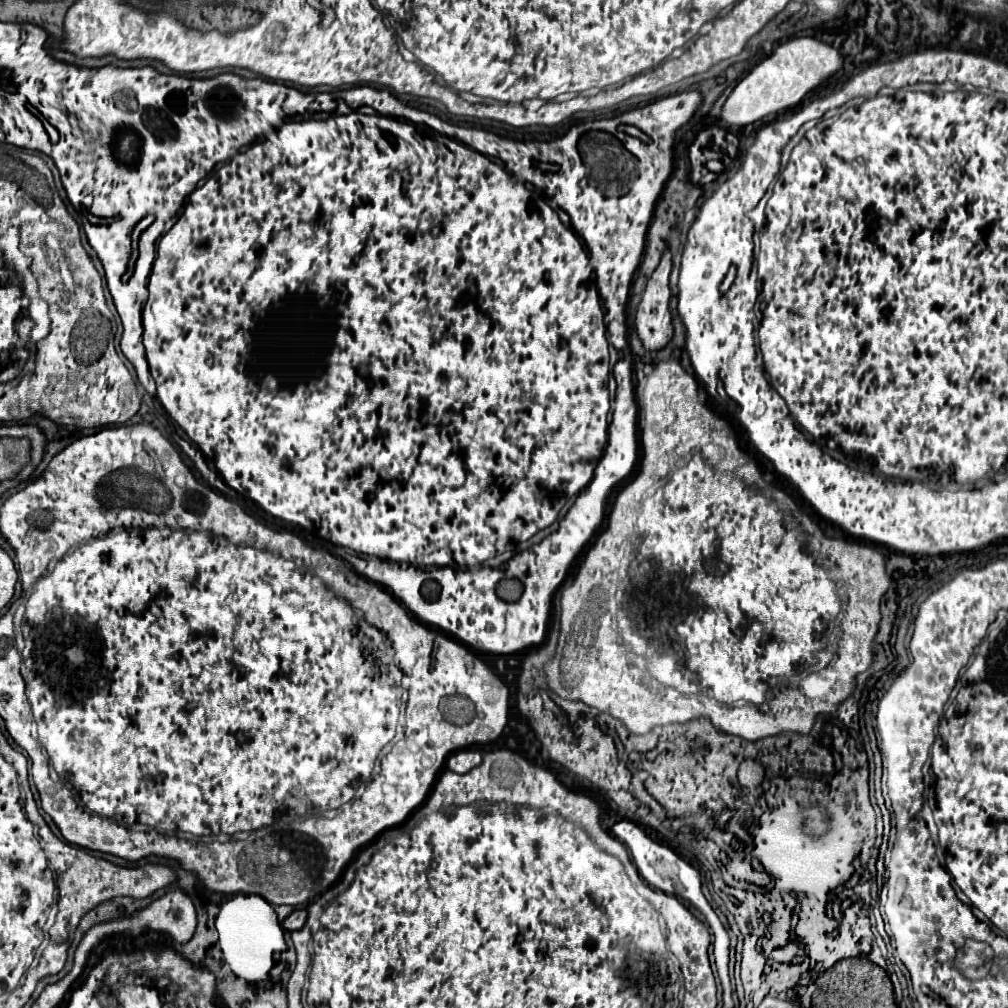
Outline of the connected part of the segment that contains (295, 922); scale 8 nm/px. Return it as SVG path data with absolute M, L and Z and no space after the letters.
M300 909L300 911L294 911L288 919L284 919L282 927L288 929L288 931L298 931L298 929L304 927L304 923L306 923L306 911Z

